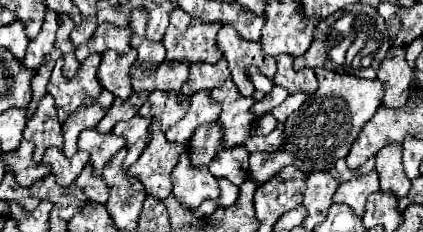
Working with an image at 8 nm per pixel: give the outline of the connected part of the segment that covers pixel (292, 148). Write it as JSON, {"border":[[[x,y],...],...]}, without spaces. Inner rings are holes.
{"border":[[[314,68],[320,88],[304,106],[290,114],[284,124],[284,146],[276,154],[250,154],[248,178],[262,186],[284,166],[296,166],[310,174],[312,170],[330,170],[336,160],[344,158],[356,140],[360,128],[376,114],[384,88],[378,80],[366,80],[352,74],[338,74],[326,68]]]}

